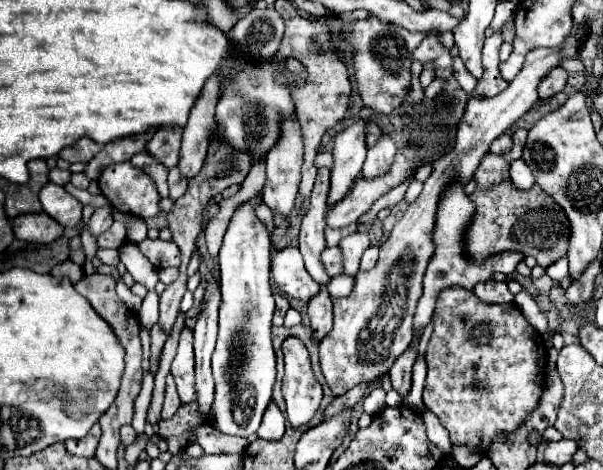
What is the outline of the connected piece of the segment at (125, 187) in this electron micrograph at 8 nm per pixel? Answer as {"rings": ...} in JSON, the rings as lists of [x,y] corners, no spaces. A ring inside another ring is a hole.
{"rings":[[[131,161],[111,163],[101,171],[97,183],[109,203],[121,213],[151,219],[161,211],[161,197],[153,179],[133,167]]]}

